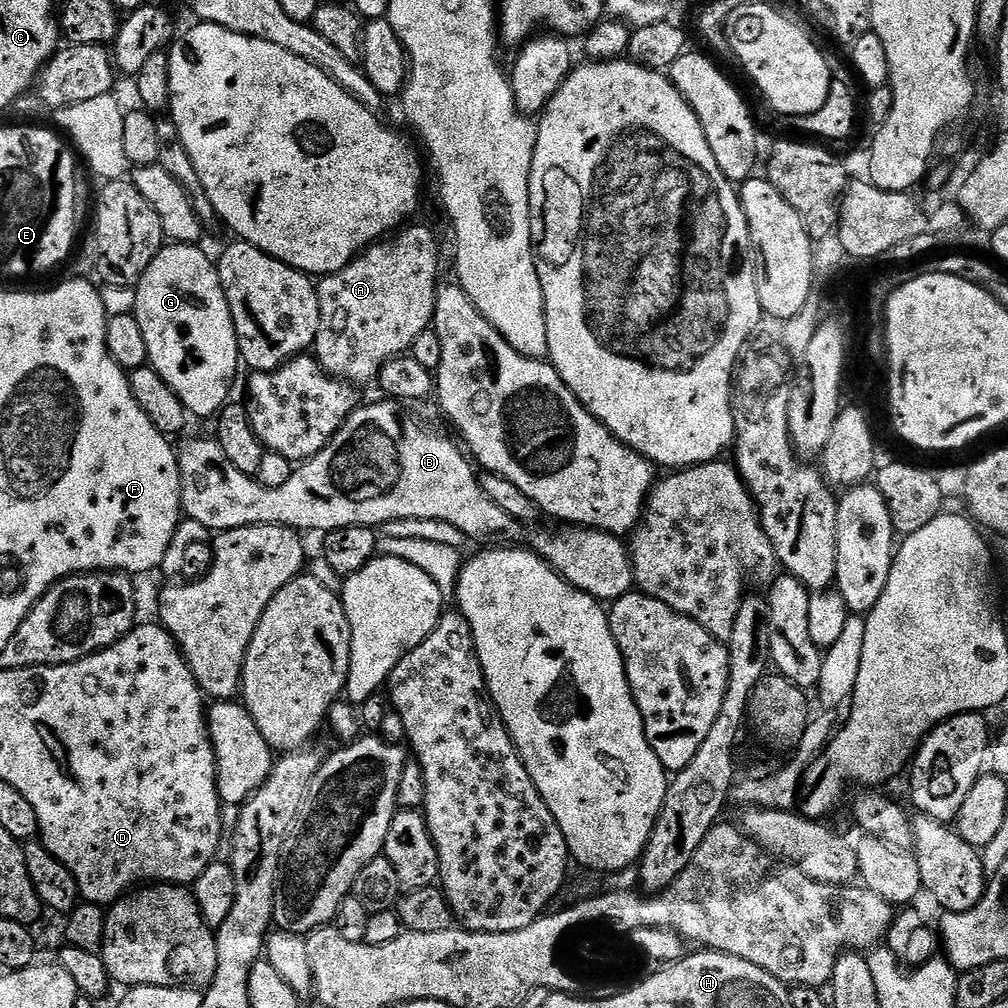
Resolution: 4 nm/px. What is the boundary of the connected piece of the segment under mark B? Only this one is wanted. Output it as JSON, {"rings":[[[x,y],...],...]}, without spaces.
{"rings":[[[368,404],[357,407],[355,412],[350,413],[348,421],[340,427],[338,434],[334,434],[332,441],[320,451],[312,460],[303,461],[293,471],[290,479],[282,486],[277,488],[267,488],[262,486],[259,480],[242,474],[242,470],[238,470],[238,466],[234,466],[234,462],[230,462],[230,458],[226,458],[226,450],[222,450],[222,446],[214,438],[208,440],[188,440],[184,445],[178,448],[178,463],[180,466],[180,502],[182,512],[189,520],[197,520],[202,525],[211,529],[213,533],[219,534],[229,532],[235,528],[246,528],[249,524],[281,524],[284,528],[295,528],[308,532],[320,532],[319,534],[327,534],[336,528],[345,528],[346,526],[354,526],[355,524],[367,524],[369,526],[381,526],[391,520],[441,520],[444,523],[450,523],[451,526],[457,527],[458,530],[464,532],[465,537],[476,540],[492,540],[488,542],[516,542],[520,536],[521,521],[511,520],[505,512],[482,490],[478,479],[478,472],[470,463],[469,457],[456,449],[457,441],[455,439],[447,440],[444,436],[439,436],[436,432],[431,432],[428,428],[423,428],[420,424],[415,424],[412,420],[399,420],[396,417],[395,405],[389,404]]]}

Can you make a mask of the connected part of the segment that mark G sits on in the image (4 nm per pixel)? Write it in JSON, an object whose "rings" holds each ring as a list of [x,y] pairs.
{"rings":[[[175,242],[161,248],[134,289],[134,315],[146,338],[150,367],[182,398],[193,417],[212,418],[229,403],[228,391],[242,361],[220,273],[202,249]]]}

